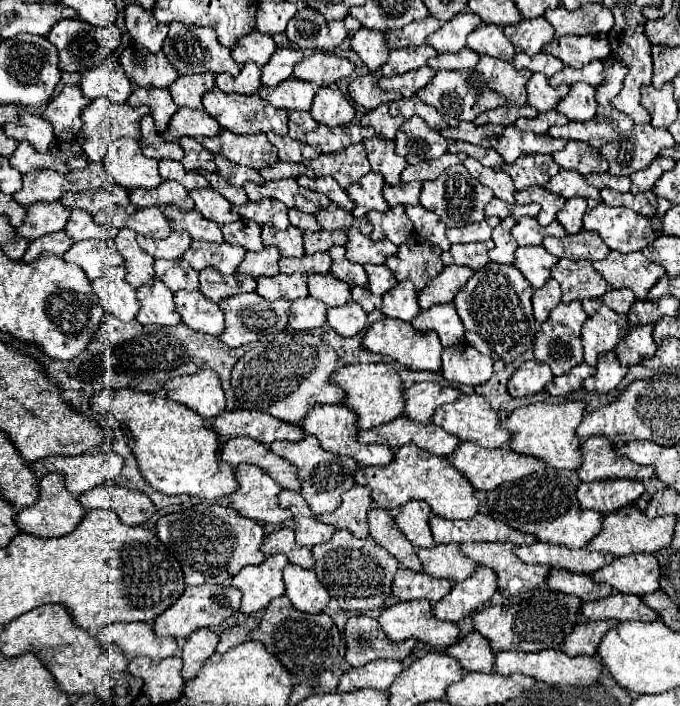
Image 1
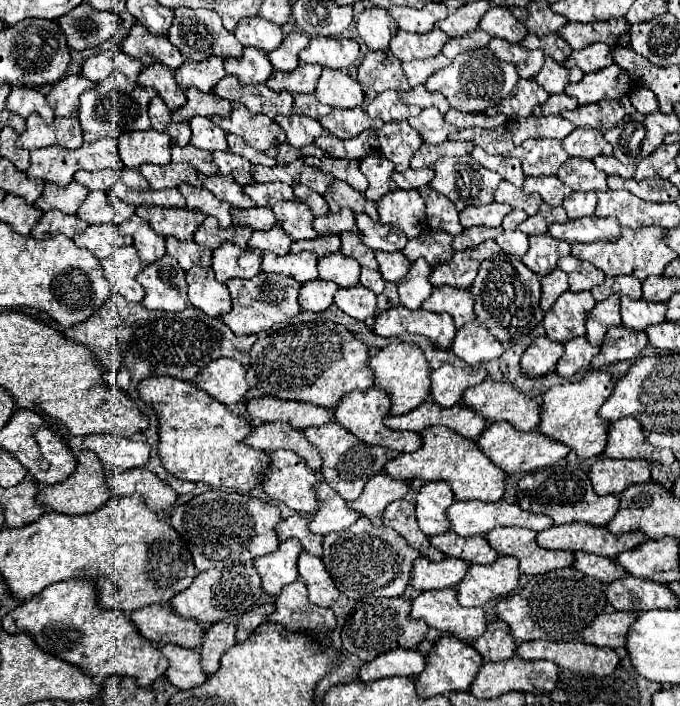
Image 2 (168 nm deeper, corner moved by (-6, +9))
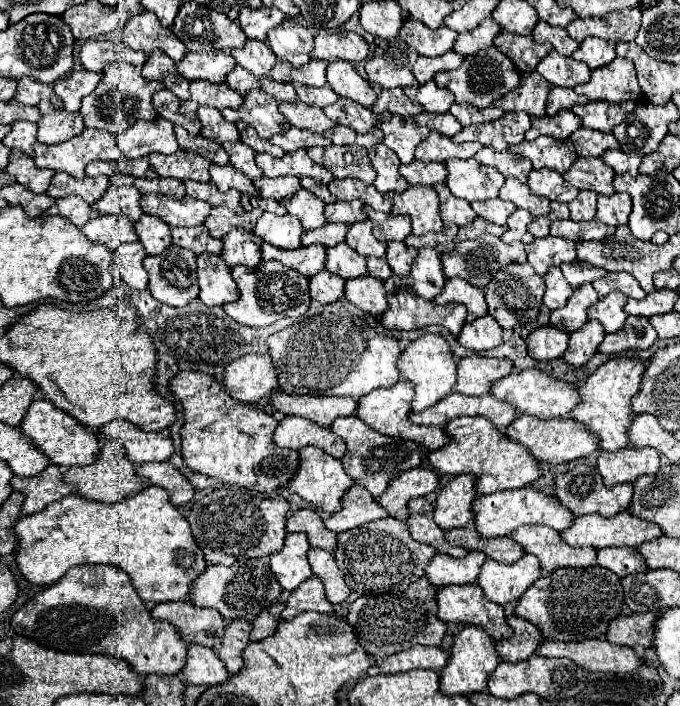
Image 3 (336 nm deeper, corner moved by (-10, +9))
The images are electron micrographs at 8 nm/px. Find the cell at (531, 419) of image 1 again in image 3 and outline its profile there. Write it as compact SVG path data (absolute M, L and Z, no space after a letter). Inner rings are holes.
M612 358L604 362L592 376L588 376L578 388L582 402L572 410L572 418L598 434L604 450L614 452L628 446L628 428L634 418L630 400L640 392L640 378L644 370L646 366L638 358Z

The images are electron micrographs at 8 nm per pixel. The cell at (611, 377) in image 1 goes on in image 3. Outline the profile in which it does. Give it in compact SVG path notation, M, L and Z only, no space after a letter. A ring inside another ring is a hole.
M628 316L624 322L624 328L606 334L602 344L598 346L598 352L602 354L618 354L624 350L646 350L656 342L656 330L652 328L650 320L644 316Z

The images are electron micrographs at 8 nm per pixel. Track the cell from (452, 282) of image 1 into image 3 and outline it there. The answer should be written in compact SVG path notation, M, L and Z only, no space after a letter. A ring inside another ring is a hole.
M482 236L482 238L476 238L476 240L464 240L464 242L458 242L454 246L454 250L442 254L442 264L444 264L444 274L446 278L454 278L454 276L460 276L464 280L468 280L472 286L478 286L478 288L484 288L494 272L498 272L498 268L504 268L506 264L522 264L526 262L526 252L524 252L524 244L516 242L516 244L504 244L500 238L496 236Z

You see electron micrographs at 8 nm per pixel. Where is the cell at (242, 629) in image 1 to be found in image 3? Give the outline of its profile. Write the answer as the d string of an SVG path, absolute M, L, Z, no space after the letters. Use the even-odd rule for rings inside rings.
M264 610L254 620L254 624L252 624L252 636L250 638L252 640L264 640L264 638L268 638L268 636L272 636L276 632L278 624L280 624L280 616L274 614L274 612L270 612L270 610Z

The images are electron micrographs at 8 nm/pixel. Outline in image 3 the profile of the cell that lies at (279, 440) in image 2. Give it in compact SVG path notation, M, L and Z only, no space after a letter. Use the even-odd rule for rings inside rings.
M286 416L278 424L274 432L274 444L292 450L300 450L304 446L318 446L336 458L342 458L346 454L344 440L334 436L330 428L318 426L306 418L296 418L296 416Z

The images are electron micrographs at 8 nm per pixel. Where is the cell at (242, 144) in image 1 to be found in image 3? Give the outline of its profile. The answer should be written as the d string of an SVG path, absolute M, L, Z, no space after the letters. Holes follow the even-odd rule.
M260 88L246 92L244 104L236 110L222 110L222 116L228 122L250 124L264 140L270 140L274 134L282 134L290 128L290 124L286 124L286 118L278 112L278 102Z

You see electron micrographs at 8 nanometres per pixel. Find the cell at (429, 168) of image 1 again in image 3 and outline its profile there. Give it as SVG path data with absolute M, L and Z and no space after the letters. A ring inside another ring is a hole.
M430 132L426 140L420 142L416 148L416 158L422 162L446 162L450 158L472 158L482 144L478 142L466 142L466 144L456 144L448 136L442 136L440 132Z

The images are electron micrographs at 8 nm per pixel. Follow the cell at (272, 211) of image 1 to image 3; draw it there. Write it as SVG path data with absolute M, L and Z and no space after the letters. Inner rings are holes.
M286 176L286 178L258 178L254 180L256 190L260 192L262 198L274 198L274 200L282 200L286 196L292 196L294 192L300 190L300 180L294 176Z

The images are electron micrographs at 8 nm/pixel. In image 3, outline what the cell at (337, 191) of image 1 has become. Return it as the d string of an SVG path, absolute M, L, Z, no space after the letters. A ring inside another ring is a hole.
M312 146L308 154L314 162L328 168L334 178L358 178L364 184L372 184L376 178L362 146Z

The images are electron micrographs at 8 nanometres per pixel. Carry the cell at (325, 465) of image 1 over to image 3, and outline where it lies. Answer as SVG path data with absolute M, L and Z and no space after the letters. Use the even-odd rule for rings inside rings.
M346 416L346 418L338 418L334 420L332 428L330 428L336 436L344 438L348 444L348 454L342 458L342 464L346 468L346 472L350 476L354 476L356 484L362 484L364 488L368 488L374 496L380 496L386 492L386 488L390 486L390 482L404 470L412 470L418 468L422 464L422 460L428 456L430 450L414 444L408 440L408 446L404 446L404 440L398 442L398 438L392 436L384 436L380 432L374 432L370 426L366 426L364 420L360 420L358 416Z

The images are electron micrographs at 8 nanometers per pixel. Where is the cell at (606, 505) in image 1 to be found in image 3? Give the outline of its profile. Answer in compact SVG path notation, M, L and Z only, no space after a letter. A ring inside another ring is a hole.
M624 448L618 452L600 452L598 470L606 486L634 482L642 474L656 474L660 454L654 448Z

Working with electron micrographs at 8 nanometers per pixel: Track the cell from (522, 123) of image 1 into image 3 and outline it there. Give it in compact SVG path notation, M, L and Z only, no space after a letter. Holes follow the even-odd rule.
M554 86L548 94L548 104L546 104L546 112L548 116L556 116L560 110L564 108L572 108L574 104L586 104L586 96L576 94L572 88L560 88Z

